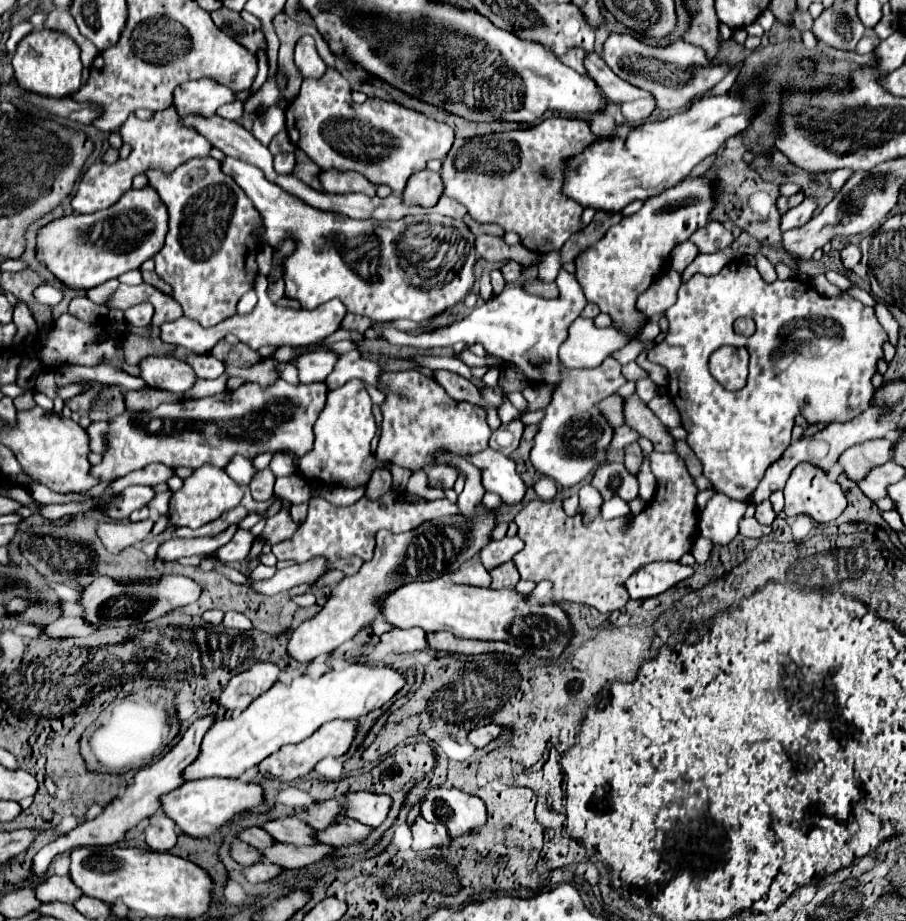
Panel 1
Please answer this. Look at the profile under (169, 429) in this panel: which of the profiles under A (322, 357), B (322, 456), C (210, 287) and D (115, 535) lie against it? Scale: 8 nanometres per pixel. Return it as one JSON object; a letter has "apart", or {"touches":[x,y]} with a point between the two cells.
{"A":{"touches":[312,382]},"B":{"touches":[313,426]},"C":"apart","D":"apart"}

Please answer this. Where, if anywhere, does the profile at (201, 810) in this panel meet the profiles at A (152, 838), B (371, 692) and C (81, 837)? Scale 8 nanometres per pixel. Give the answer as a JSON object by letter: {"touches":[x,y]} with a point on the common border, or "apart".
{"A":{"touches":[171,818]},"B":{"touches":[211,777]},"C":{"touches":[167,793]}}

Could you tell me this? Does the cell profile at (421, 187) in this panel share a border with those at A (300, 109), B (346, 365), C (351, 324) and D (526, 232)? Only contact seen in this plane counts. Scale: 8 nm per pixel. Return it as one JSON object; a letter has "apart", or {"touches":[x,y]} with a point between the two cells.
{"A":{"touches":[409,177]},"B":"apart","C":"apart","D":{"touches":[442,182]}}

